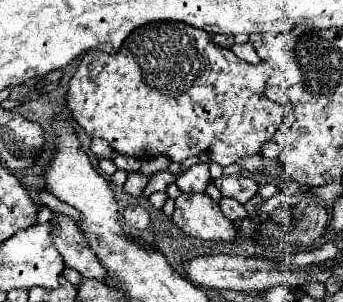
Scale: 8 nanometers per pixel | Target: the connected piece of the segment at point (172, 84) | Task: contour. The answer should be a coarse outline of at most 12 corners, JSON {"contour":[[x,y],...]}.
{"contour":[[182,22],[70,80],[74,122],[172,162],[260,154],[276,66]]}

